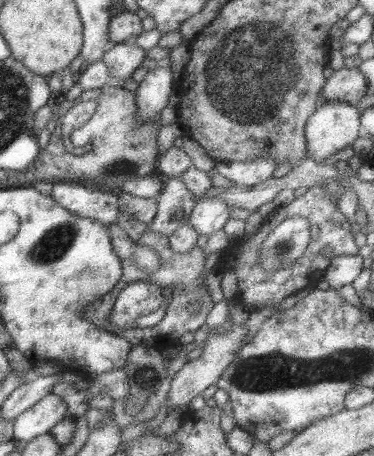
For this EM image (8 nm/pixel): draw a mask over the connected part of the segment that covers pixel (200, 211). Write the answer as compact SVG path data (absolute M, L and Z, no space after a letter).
M199 199L193 206L188 224L194 227L198 235L209 237L229 219L231 207L227 207L220 199Z

